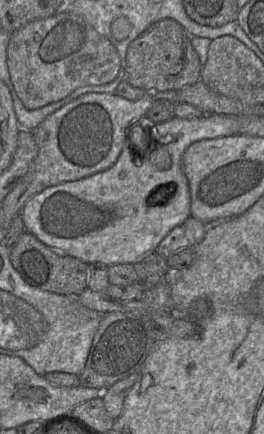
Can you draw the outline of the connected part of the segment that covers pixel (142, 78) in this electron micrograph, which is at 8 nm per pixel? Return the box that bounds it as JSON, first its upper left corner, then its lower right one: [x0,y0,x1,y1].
[125,18,201,92]

